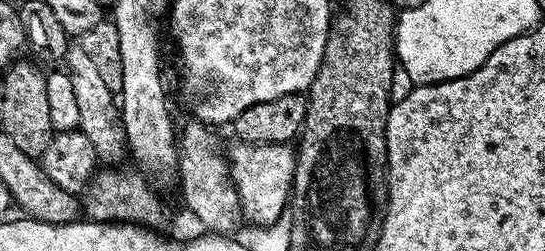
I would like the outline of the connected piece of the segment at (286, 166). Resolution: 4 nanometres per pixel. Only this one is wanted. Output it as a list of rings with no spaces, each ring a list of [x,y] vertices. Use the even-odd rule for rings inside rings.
[[[238,141],[236,145],[230,150],[228,147],[227,161],[229,176],[241,201],[241,213],[258,227],[272,226],[286,213],[287,203],[291,198],[293,173],[297,167],[294,147],[284,142],[251,146],[248,142]]]

